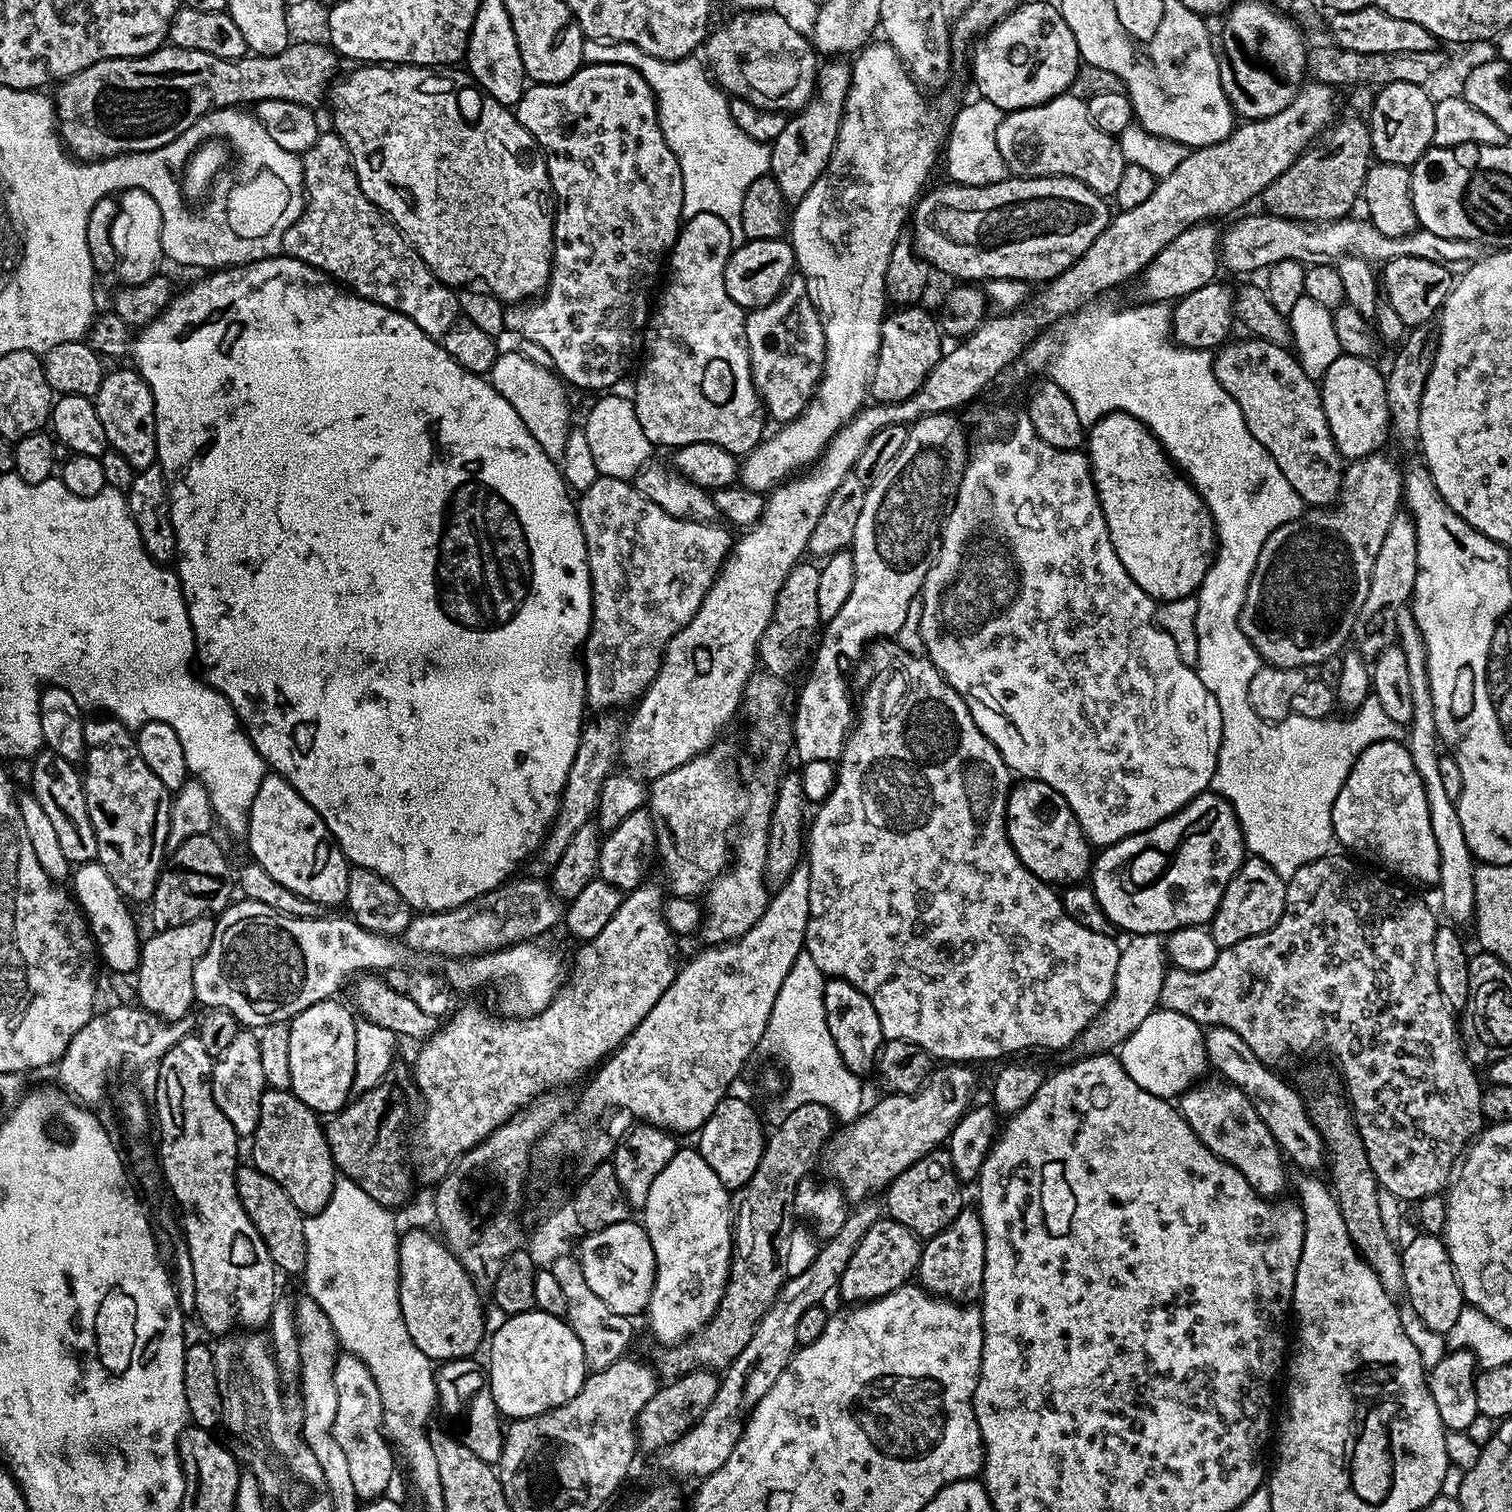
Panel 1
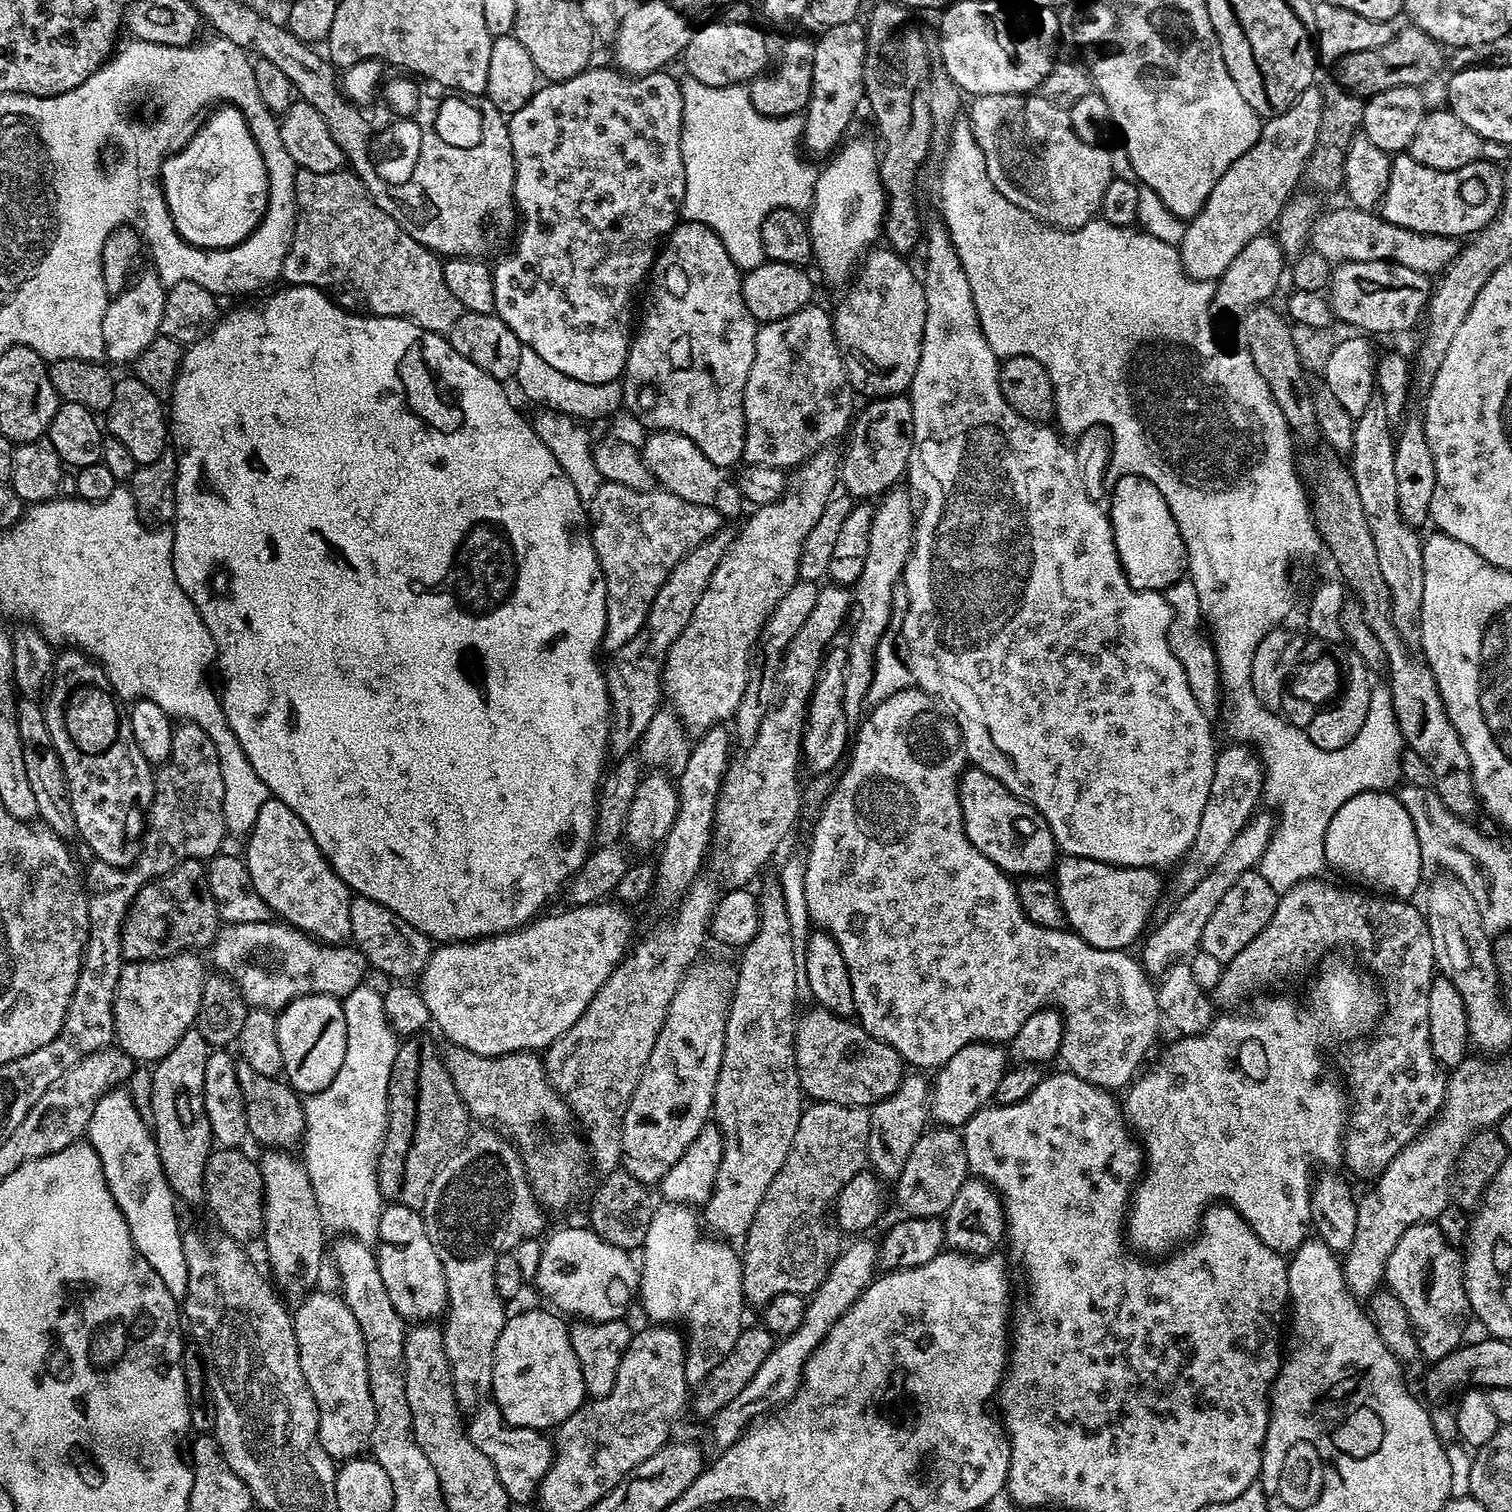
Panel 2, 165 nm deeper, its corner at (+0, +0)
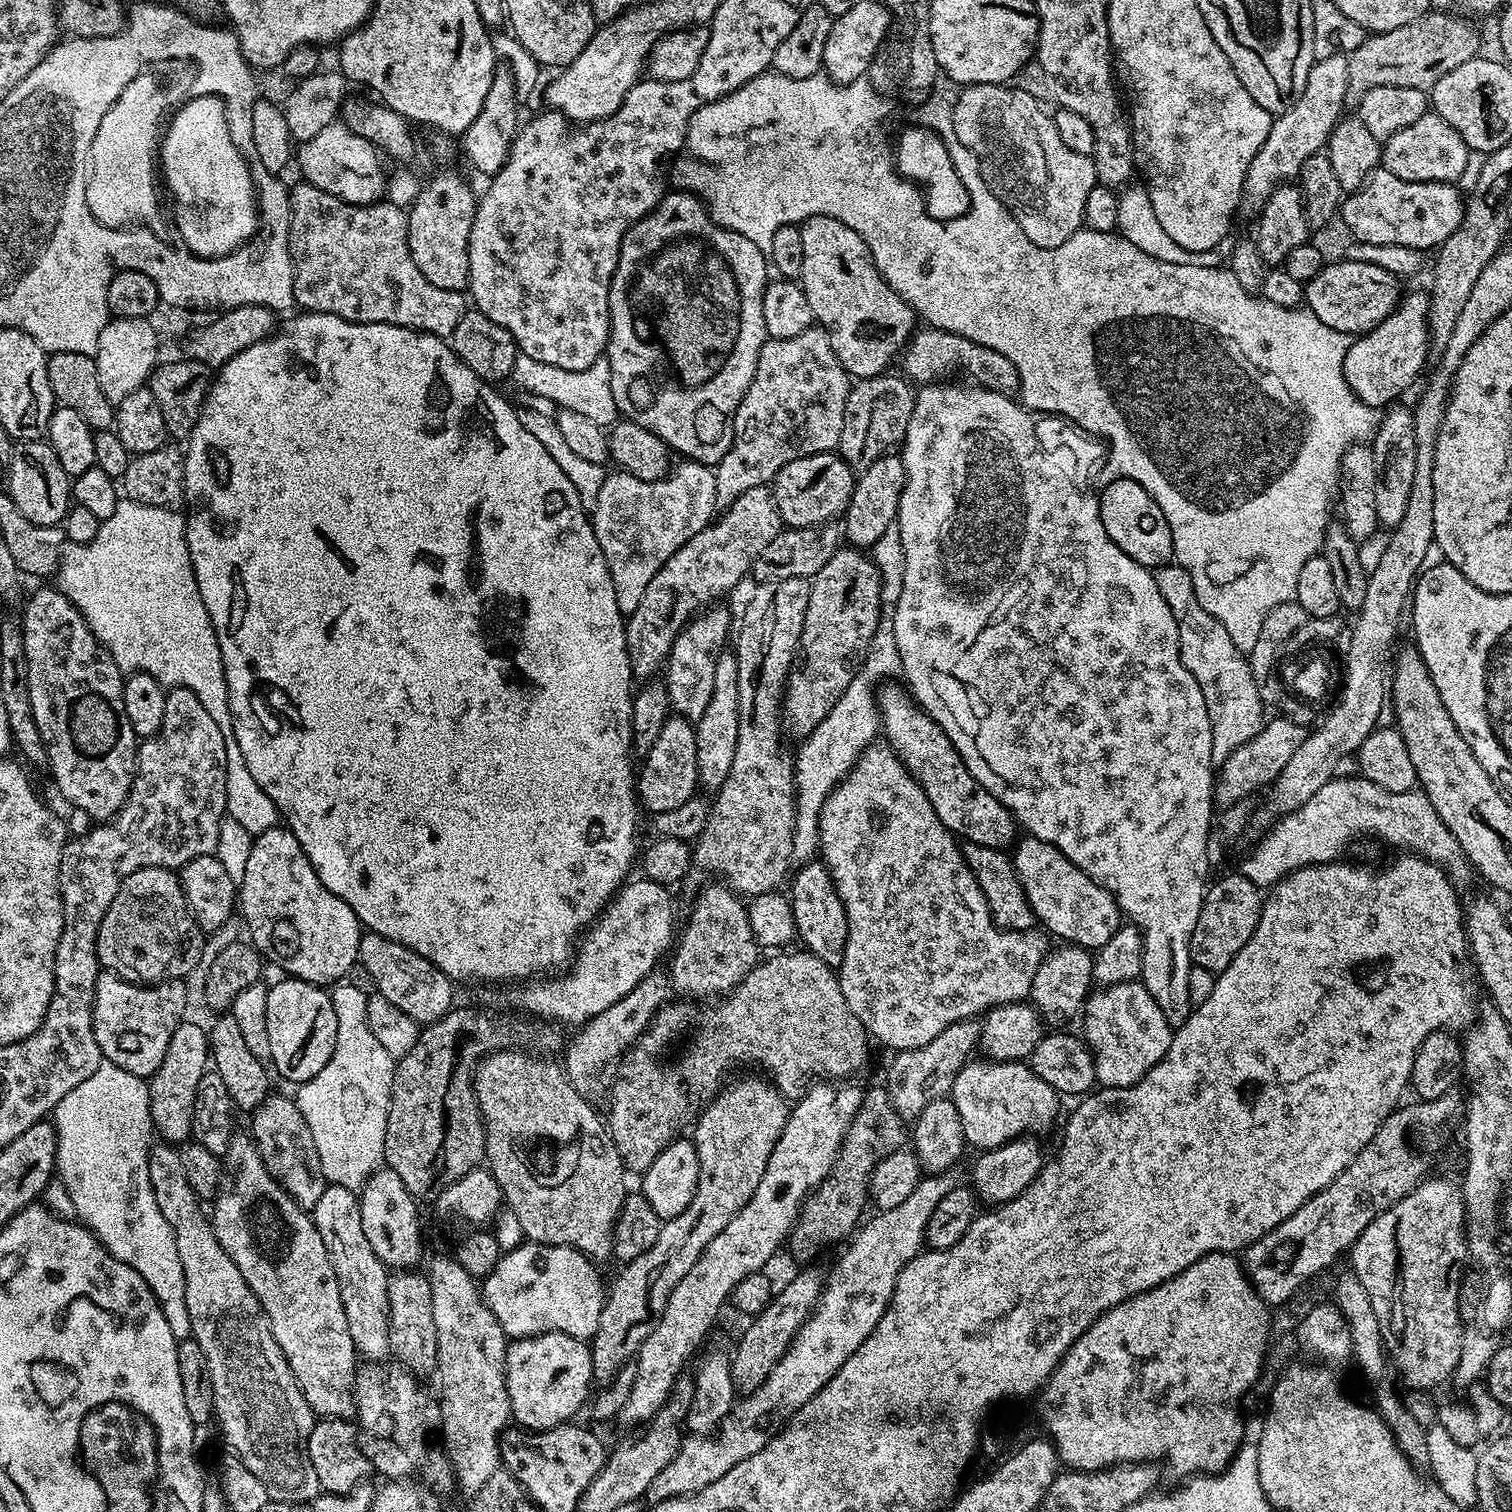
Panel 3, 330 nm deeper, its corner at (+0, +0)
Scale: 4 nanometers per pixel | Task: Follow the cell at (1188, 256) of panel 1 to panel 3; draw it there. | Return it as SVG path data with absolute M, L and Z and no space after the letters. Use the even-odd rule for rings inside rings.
M1347 55L1322 58L1313 63L1302 94L1296 99L1294 106L1290 106L1290 110L1279 113L1273 119L1270 134L1266 134L1266 142L1262 142L1258 154L1254 154L1246 170L1238 207L1241 213L1258 214L1264 209L1264 204L1273 190L1280 184L1295 181L1302 170L1302 162L1306 162L1306 158L1310 158L1327 145L1334 126L1342 119L1342 113L1345 111L1347 85Z

